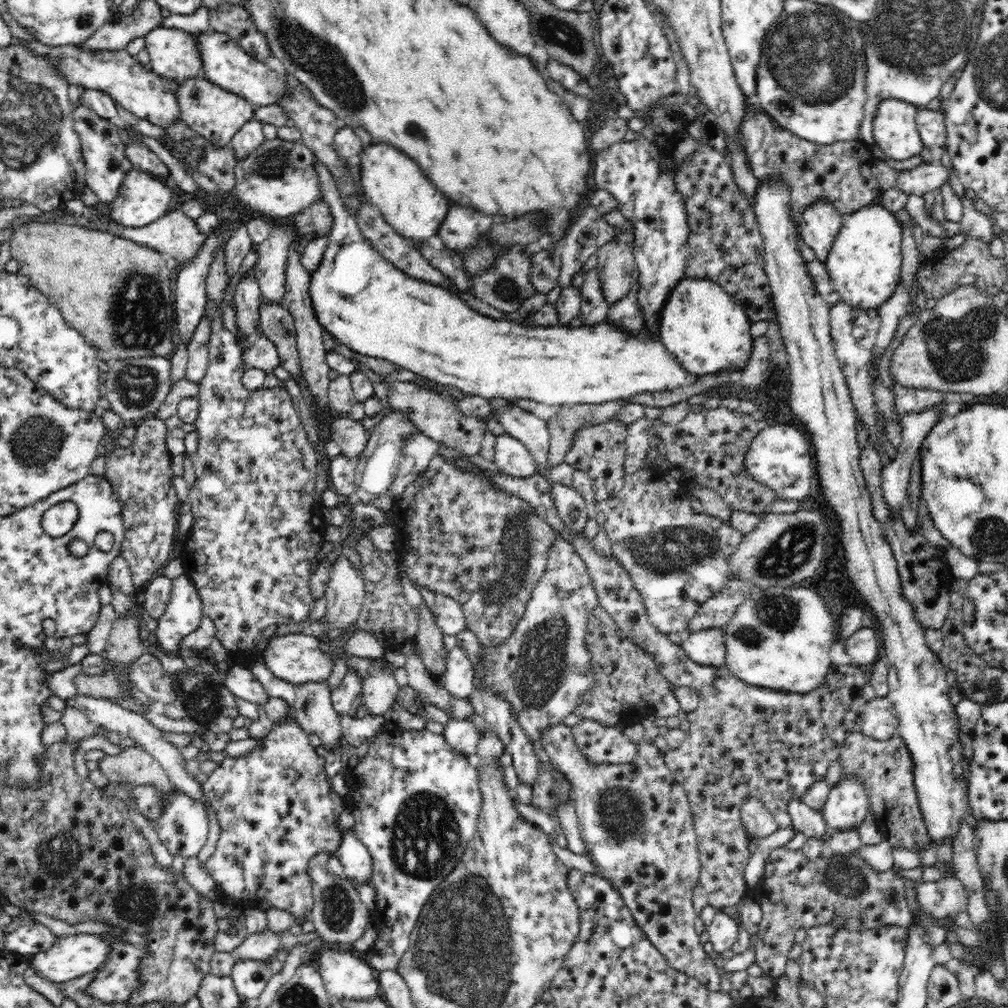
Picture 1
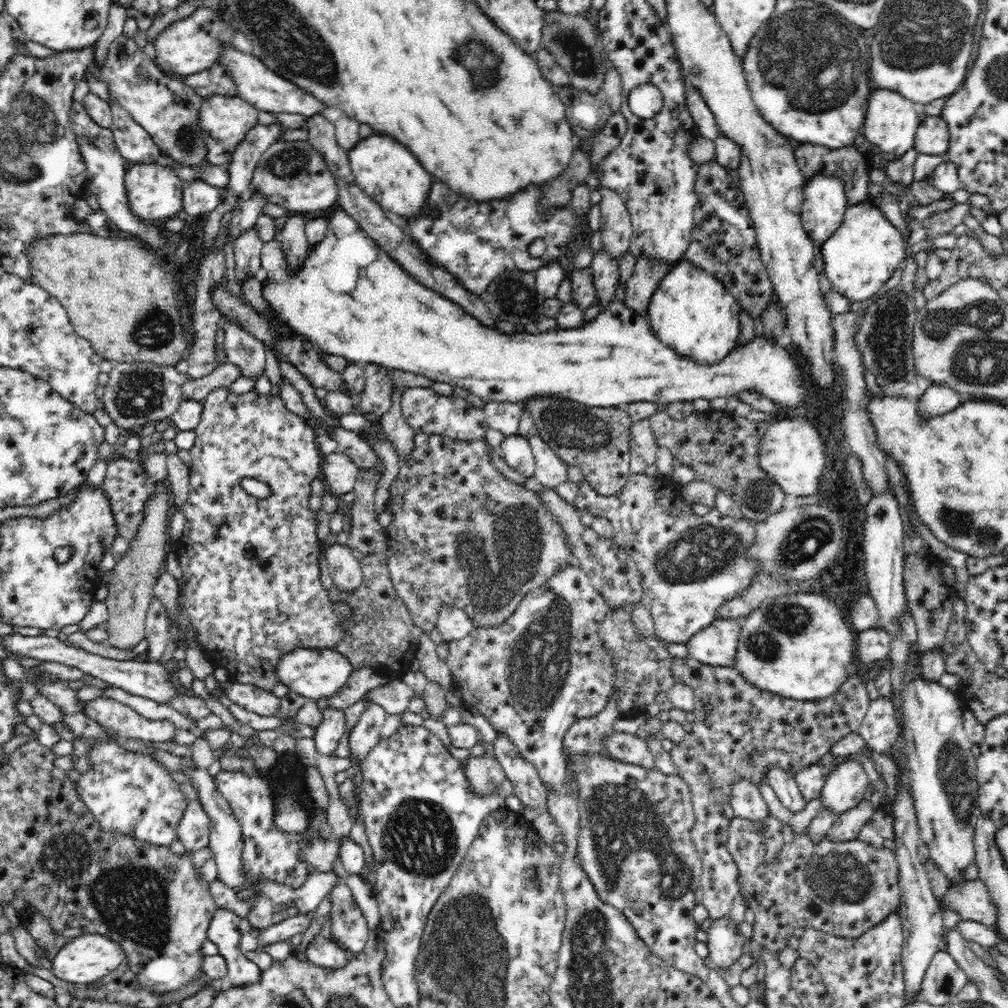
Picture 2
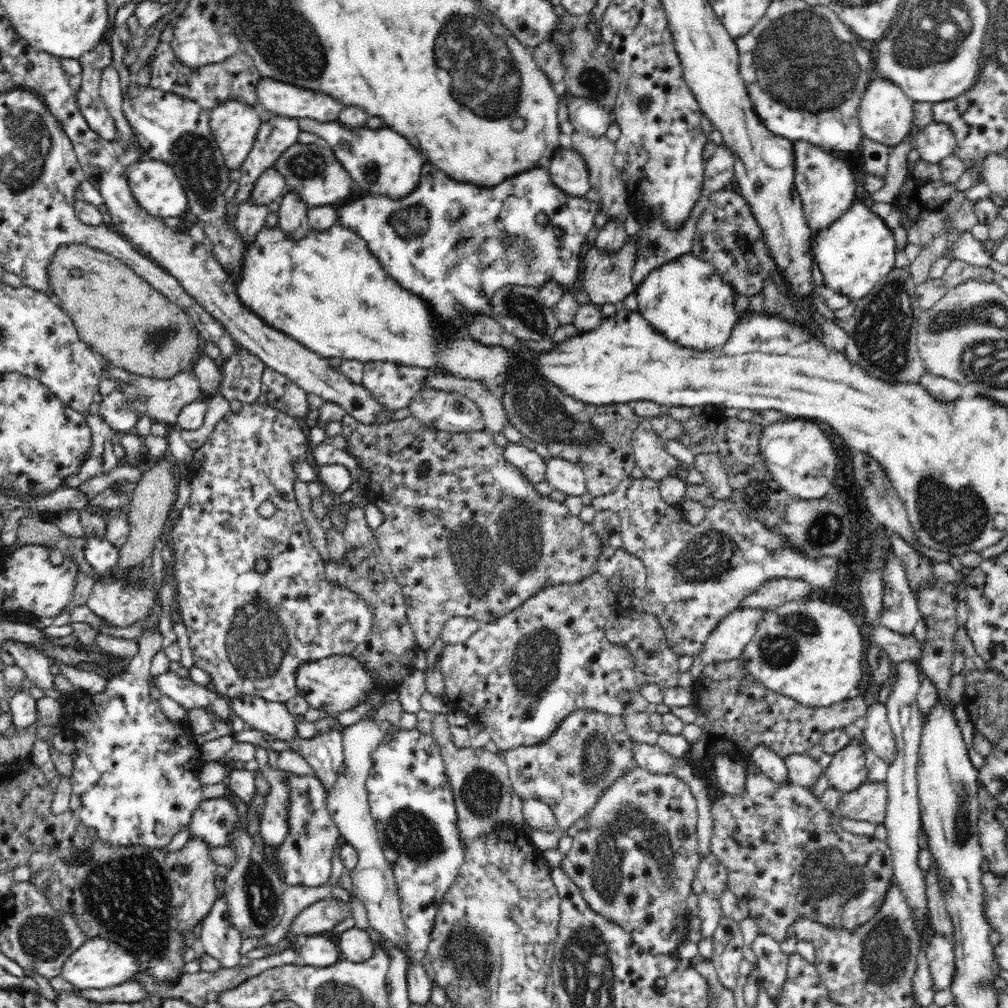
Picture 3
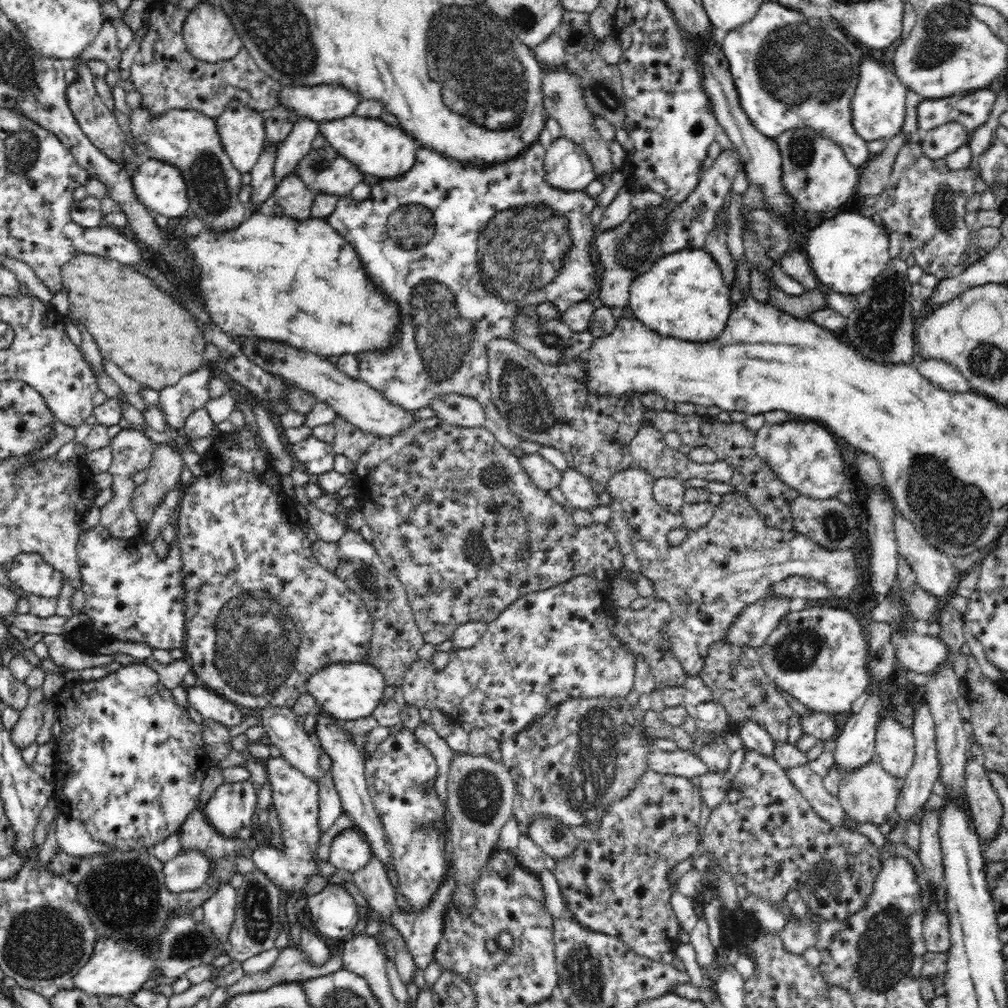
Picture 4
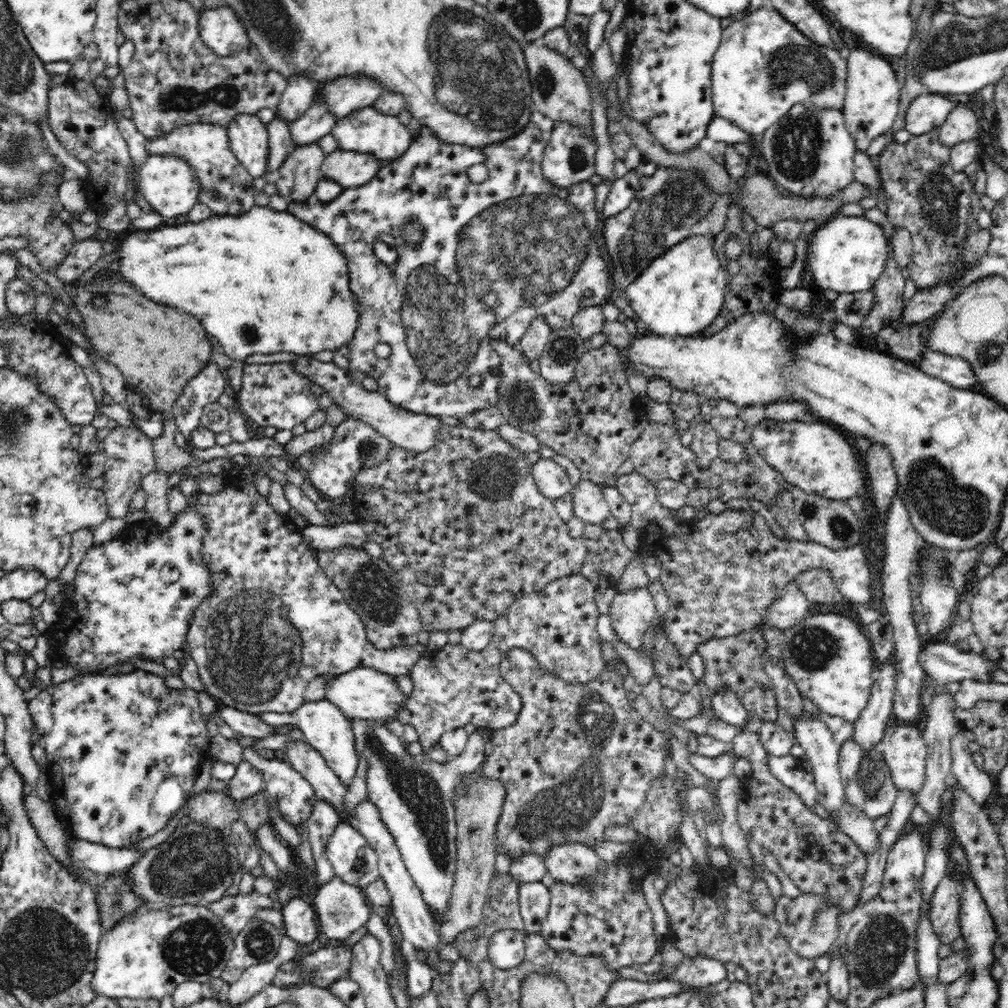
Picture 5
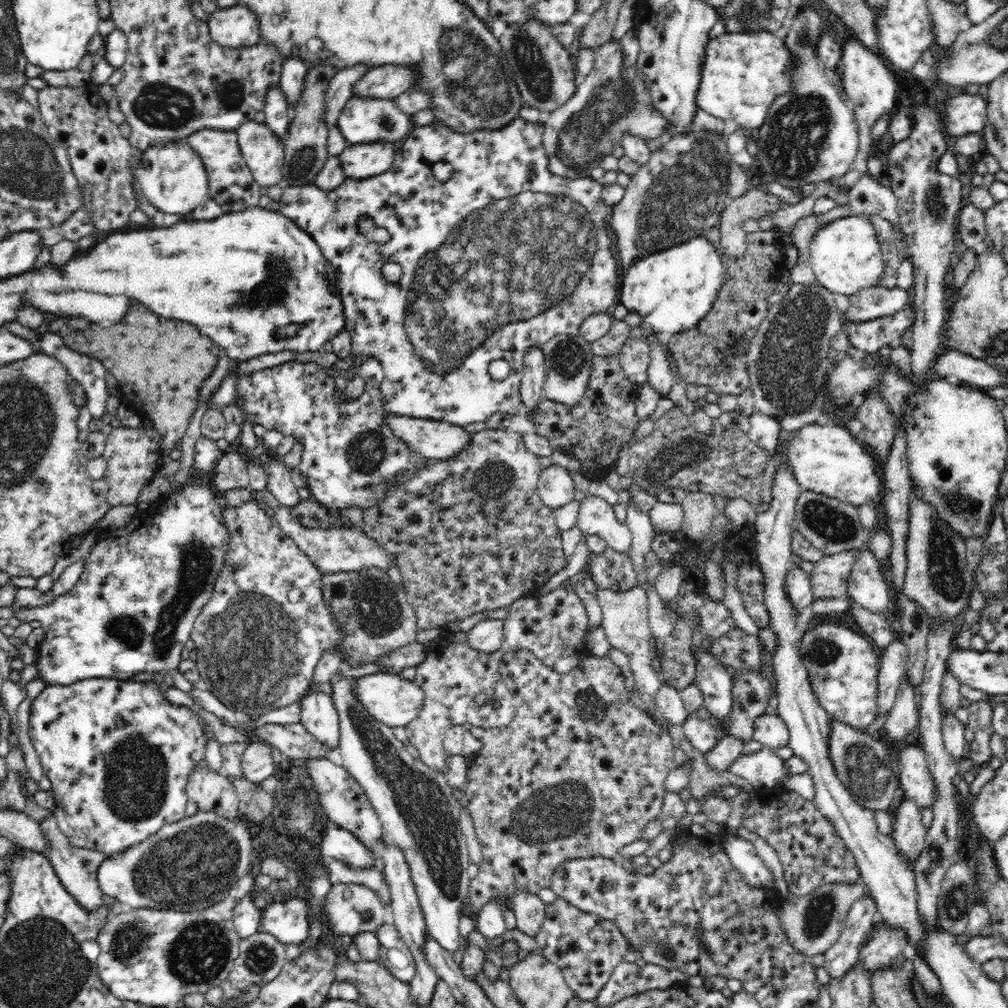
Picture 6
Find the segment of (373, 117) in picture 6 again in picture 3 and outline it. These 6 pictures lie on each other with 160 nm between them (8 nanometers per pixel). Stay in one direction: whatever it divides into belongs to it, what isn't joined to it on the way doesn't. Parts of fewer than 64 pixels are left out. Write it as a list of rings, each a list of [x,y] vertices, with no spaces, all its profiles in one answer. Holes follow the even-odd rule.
[[[298,119],[298,125],[304,132],[317,134],[322,143],[333,150],[338,161],[351,176],[352,182],[358,184],[362,190],[374,194],[388,194],[398,200],[412,192],[412,188],[418,184],[425,161],[407,139],[387,126],[350,128],[338,121],[324,123],[310,119]]]

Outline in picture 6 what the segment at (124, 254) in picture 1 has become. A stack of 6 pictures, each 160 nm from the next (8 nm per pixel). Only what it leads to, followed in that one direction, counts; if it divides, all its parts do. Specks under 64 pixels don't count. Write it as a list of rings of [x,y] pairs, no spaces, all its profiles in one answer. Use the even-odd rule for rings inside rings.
[[[144,306],[132,314],[134,318],[130,318],[128,310],[122,322],[106,330],[80,318],[60,318],[59,335],[68,348],[98,360],[107,374],[116,379],[116,396],[122,405],[150,417],[149,420],[161,434],[159,447],[166,457],[184,436],[198,408],[200,389],[213,373],[221,351],[210,338],[196,334],[190,324],[160,318],[150,310],[144,310]]]

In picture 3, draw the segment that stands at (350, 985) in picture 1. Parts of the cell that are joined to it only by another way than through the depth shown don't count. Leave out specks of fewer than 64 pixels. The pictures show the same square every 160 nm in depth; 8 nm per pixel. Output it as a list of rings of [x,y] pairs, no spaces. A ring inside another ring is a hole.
[[[324,935],[304,937],[297,946],[299,963],[324,968],[338,962],[340,951],[338,945]]]

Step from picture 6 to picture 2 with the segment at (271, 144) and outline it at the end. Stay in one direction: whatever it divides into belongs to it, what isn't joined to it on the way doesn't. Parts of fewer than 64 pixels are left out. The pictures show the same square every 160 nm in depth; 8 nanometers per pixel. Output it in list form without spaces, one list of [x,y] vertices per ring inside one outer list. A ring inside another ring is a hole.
[[[212,96],[210,100],[203,102],[199,128],[204,134],[204,143],[208,149],[208,161],[211,164],[220,166],[232,161],[238,144],[242,144],[248,130],[258,125],[258,113],[259,111],[252,104],[239,96]]]

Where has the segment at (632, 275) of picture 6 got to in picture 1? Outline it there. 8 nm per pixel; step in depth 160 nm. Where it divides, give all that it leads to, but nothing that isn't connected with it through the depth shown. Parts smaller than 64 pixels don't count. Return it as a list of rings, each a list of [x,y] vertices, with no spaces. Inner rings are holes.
[[[682,278],[672,286],[658,312],[656,333],[674,359],[689,374],[702,376],[726,368],[744,368],[750,361],[750,319],[722,285],[708,278]]]

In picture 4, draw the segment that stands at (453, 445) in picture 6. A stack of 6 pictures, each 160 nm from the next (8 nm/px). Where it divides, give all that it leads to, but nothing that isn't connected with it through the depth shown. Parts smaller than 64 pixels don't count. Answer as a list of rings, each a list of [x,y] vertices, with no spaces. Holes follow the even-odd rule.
[[[274,341],[246,343],[242,346],[242,350],[252,363],[256,363],[266,372],[285,378],[305,392],[312,393],[318,401],[328,403],[338,415],[364,432],[379,437],[391,437],[404,432],[419,421],[412,411],[404,410],[401,406],[390,402],[378,389],[368,383],[344,374],[322,356]]]

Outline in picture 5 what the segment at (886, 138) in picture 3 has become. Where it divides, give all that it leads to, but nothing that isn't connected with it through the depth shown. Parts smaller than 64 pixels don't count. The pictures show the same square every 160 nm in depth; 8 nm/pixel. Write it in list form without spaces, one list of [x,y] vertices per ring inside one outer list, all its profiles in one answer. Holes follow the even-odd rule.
[[[852,50],[846,59],[847,90],[842,112],[857,151],[867,154],[871,142],[884,132],[891,131],[899,116],[903,84],[895,75],[894,62],[874,56],[872,50]]]

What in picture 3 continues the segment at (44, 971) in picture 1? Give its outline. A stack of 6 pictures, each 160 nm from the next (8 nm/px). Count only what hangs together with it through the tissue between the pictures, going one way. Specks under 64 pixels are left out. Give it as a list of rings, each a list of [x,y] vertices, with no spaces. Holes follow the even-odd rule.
[[[94,937],[88,938],[68,957],[62,967],[61,977],[81,990],[106,989],[132,981],[131,978],[139,971],[136,957],[130,951],[109,940]]]

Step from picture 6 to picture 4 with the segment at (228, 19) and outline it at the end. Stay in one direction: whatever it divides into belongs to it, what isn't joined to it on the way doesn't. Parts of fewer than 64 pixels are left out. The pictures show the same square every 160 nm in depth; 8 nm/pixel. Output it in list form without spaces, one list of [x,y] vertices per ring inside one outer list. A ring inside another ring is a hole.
[[[200,3],[189,12],[183,29],[187,49],[206,62],[225,62],[243,47],[233,22],[217,4]]]

